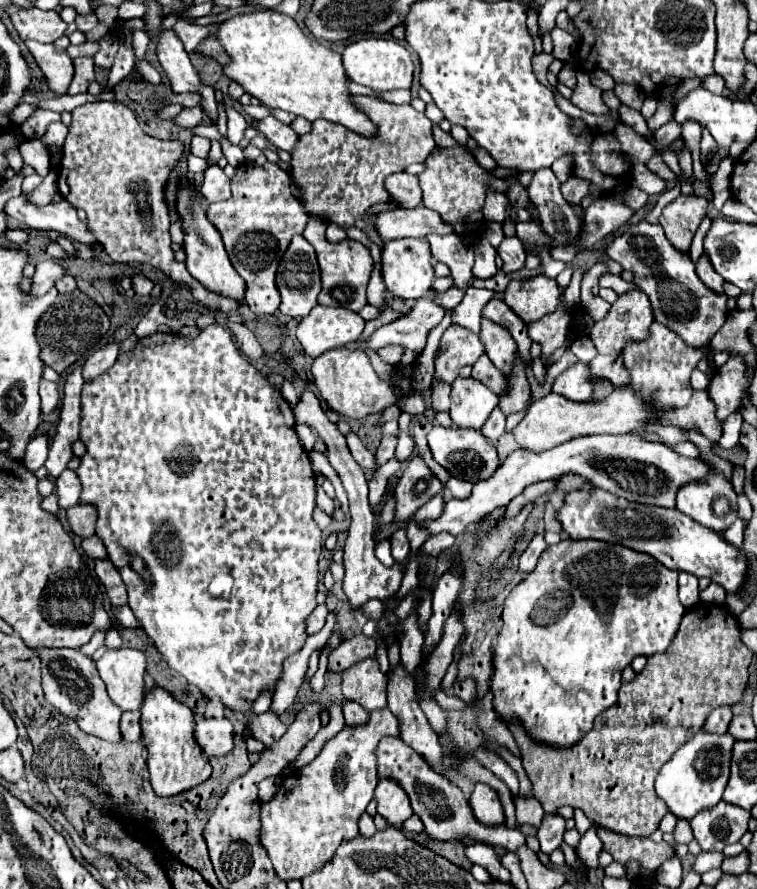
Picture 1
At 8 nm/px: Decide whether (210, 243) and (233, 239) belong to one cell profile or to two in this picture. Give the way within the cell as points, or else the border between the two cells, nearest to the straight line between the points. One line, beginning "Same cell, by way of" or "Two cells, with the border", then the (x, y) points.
Two cells, with the border (209, 204), (208, 210), (205, 210), (206, 217), (220, 232), (226, 253), (234, 269), (245, 281), (246, 294), (243, 302)

